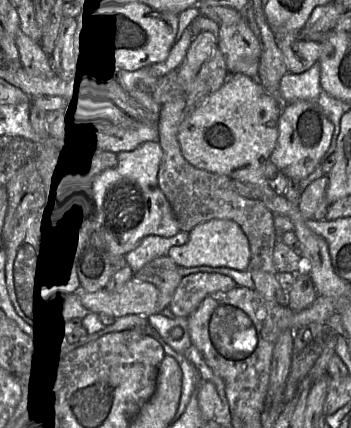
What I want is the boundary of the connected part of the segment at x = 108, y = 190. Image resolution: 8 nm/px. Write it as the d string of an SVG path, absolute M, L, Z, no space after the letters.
M148 141L132 151L117 153L117 165L99 177L94 220L94 239L99 249L126 255L149 235L169 238L180 232L172 207L158 185L162 156L159 143Z

